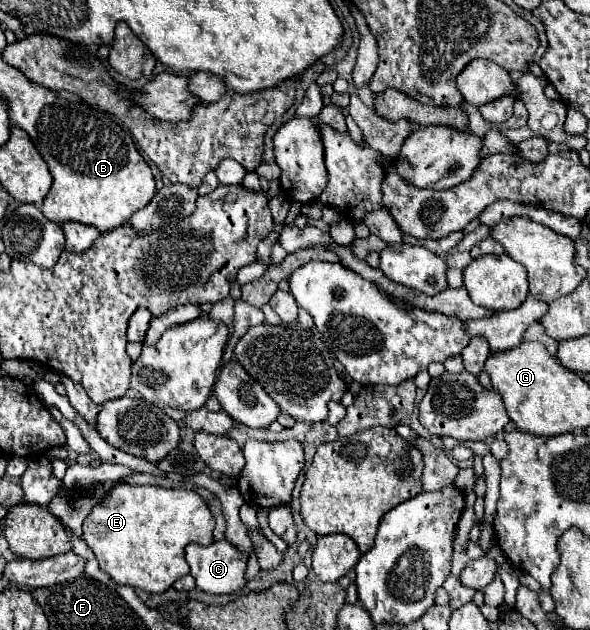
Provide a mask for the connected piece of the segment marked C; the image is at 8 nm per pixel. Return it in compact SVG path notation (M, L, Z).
M214 541L208 547L190 543L186 547L190 575L200 591L212 595L228 595L246 585L244 571L248 555L240 553L230 541Z

